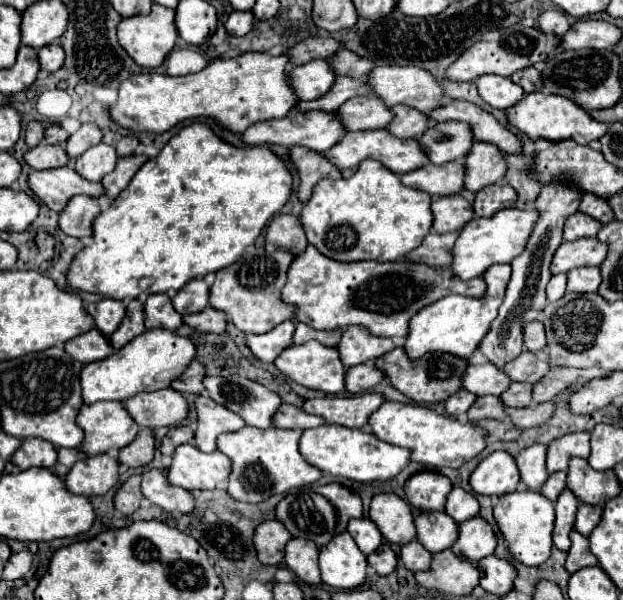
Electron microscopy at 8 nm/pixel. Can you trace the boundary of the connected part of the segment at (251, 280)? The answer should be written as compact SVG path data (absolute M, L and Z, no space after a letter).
M254 250L246 252L236 264L216 272L210 288L210 306L224 312L226 318L246 334L264 334L284 320L294 320L294 308L280 300L286 284L286 272L294 256L282 250Z

